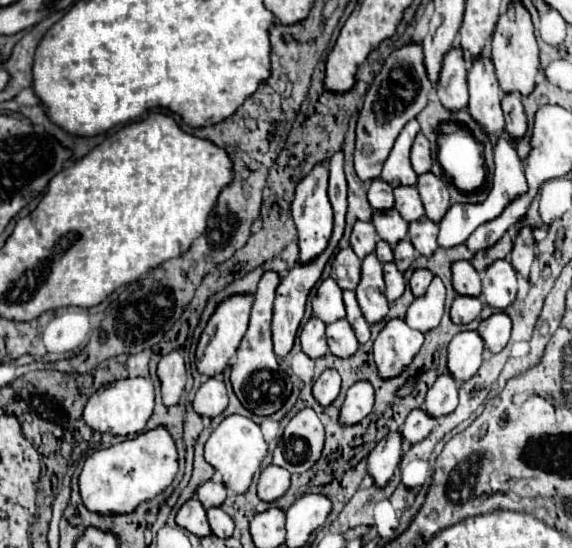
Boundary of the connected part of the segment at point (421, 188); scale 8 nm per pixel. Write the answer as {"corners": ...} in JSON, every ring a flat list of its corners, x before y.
{"corners":[[425,173,419,177,417,191,421,195,421,201,425,205,425,215,433,221,439,223,445,213,449,211,449,191,441,179,437,179,433,173]]}

